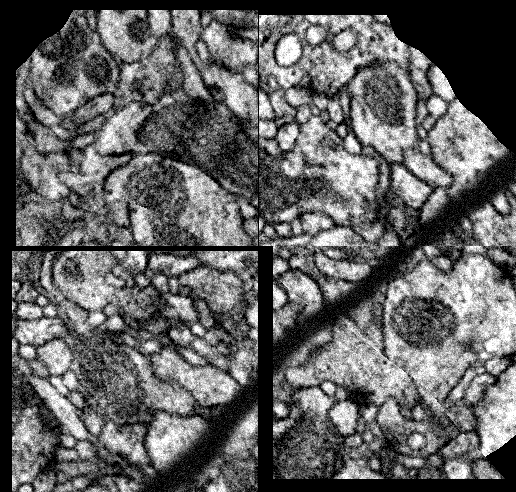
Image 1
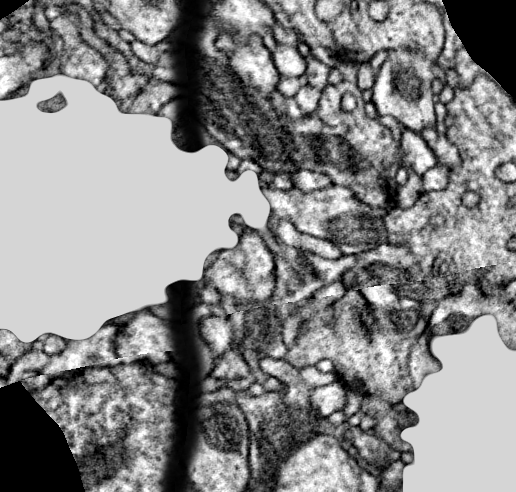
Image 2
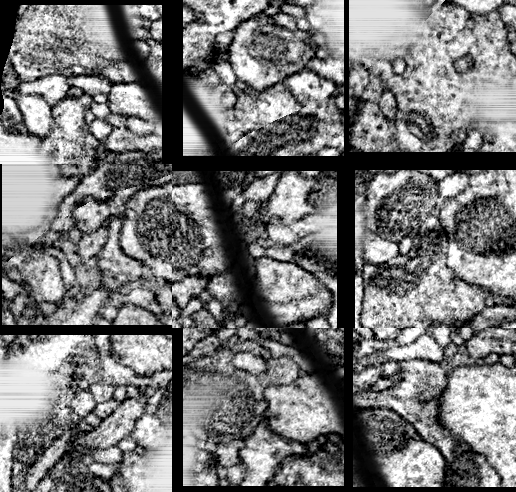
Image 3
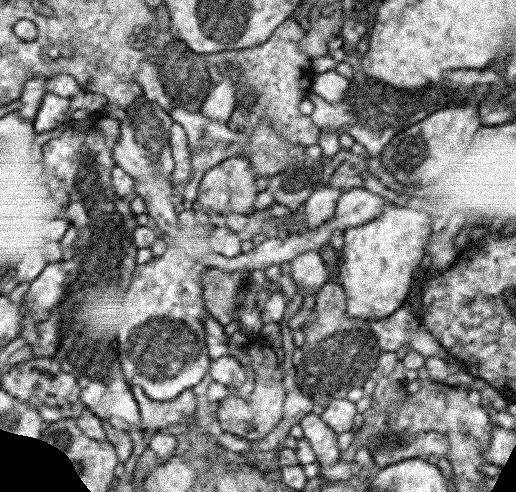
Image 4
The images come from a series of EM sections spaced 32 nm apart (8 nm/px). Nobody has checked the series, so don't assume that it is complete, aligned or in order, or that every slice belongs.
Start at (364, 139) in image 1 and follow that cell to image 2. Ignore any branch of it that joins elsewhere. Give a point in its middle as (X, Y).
(406, 94)

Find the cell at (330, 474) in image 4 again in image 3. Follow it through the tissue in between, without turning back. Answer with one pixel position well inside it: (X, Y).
(110, 454)

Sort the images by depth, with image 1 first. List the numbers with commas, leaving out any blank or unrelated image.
1, 4, 2, 3

